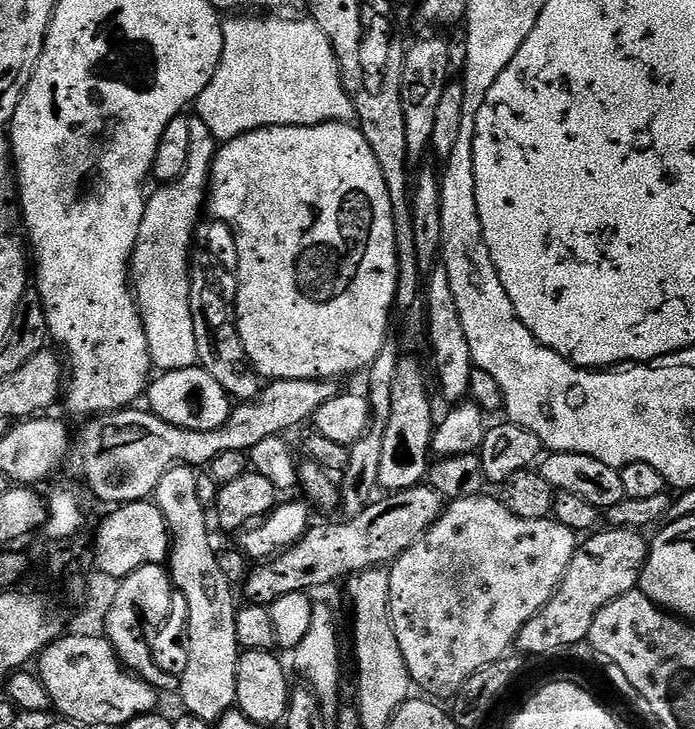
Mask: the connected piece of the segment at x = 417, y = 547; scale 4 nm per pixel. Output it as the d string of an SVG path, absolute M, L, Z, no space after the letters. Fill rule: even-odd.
M488 495L451 501L430 530L387 569L394 638L398 638L413 685L428 698L455 697L482 666L490 666L490 662L498 662L513 651L522 626L556 593L578 547L577 533L554 518L518 518L499 498Z

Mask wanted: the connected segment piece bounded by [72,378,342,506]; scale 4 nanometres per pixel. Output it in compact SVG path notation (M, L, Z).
M273 380L261 387L260 393L253 400L245 400L237 403L232 409L230 418L218 430L186 430L178 426L170 426L162 422L151 410L139 412L139 407L133 406L119 412L106 412L96 414L87 421L88 424L80 432L80 441L72 452L72 460L76 463L76 472L88 483L88 488L100 500L105 500L108 506L119 506L149 499L155 493L158 482L162 482L162 474L166 470L175 468L178 464L189 466L211 465L218 454L224 454L226 450L238 450L239 452L251 453L258 442L271 436L288 434L291 428L304 424L315 417L316 412L330 398L340 395L342 388L336 380Z

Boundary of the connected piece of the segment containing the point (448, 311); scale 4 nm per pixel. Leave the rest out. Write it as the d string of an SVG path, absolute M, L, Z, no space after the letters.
M443 266L432 269L430 279L426 284L426 316L428 312L428 340L432 343L432 356L436 359L434 380L440 383L440 392L451 402L460 402L472 391L472 374L474 365L470 354L470 342L466 342L466 330L462 330L462 317L458 315L458 302L454 302L454 289L450 287L450 274Z

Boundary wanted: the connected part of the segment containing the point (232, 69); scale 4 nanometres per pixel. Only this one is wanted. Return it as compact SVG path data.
M236 14L223 21L224 45L220 65L214 70L214 78L210 78L210 86L202 90L194 105L195 115L206 122L217 142L227 142L259 128L348 122L356 115L356 107L340 80L340 67L326 34L322 34L310 18L279 20L276 16L279 15Z

